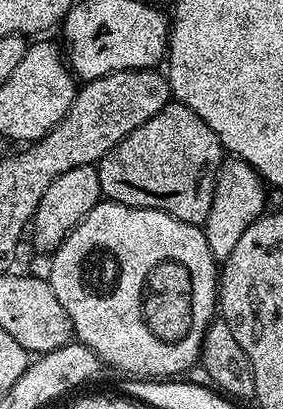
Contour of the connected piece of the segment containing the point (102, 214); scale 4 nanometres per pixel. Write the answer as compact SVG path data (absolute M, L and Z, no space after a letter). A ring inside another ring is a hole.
M102 200L95 208L91 208L91 212L87 212L85 219L65 237L61 247L53 251L51 261L53 263L49 266L47 281L49 287L55 292L55 296L59 296L59 304L63 304L71 320L76 341L91 348L91 352L95 352L106 367L114 366L115 369L122 370L125 376L144 376L149 380L169 380L174 376L184 375L181 373L192 362L194 365L200 359L203 336L210 322L214 321L215 311L219 306L219 266L211 256L211 248L207 248L207 240L202 227L187 224L162 210L124 206L118 202Z

